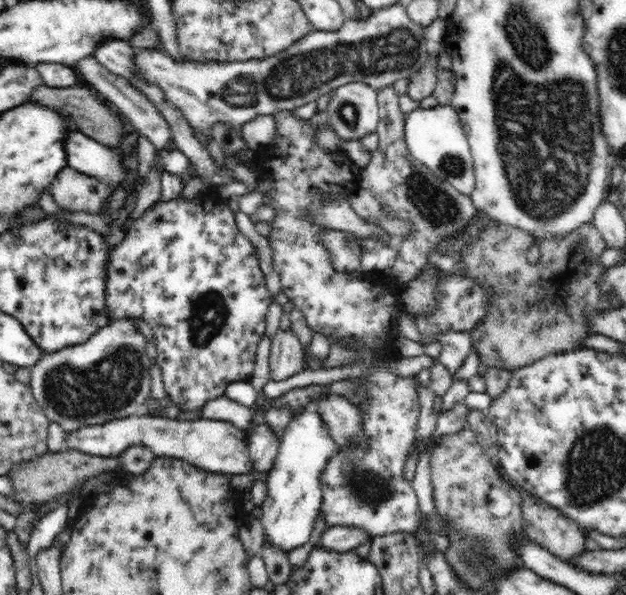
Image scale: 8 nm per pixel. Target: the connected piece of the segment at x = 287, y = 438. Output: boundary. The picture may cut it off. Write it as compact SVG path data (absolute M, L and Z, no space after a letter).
M306 408L296 412L284 429L276 458L268 472L268 496L261 504L263 517L260 519L266 542L287 554L310 540L316 517L320 514L323 488L320 478L328 460L332 458L337 444L318 411Z

